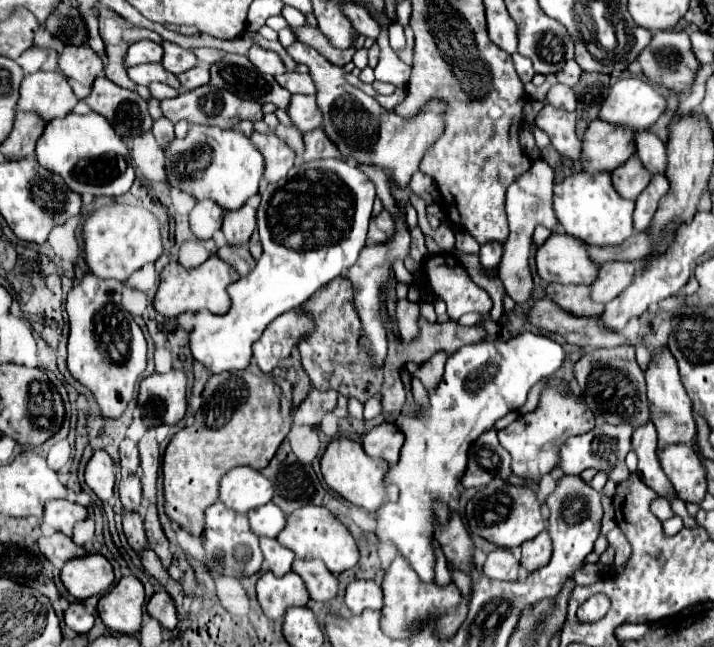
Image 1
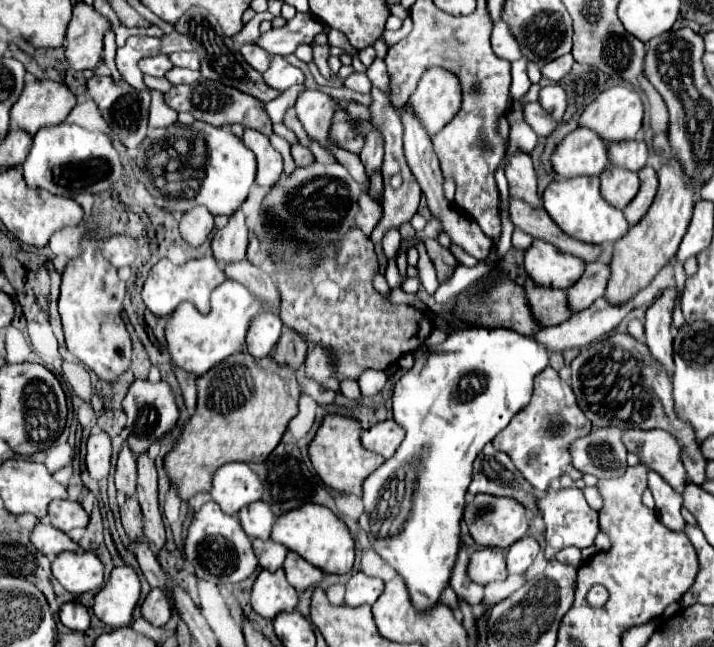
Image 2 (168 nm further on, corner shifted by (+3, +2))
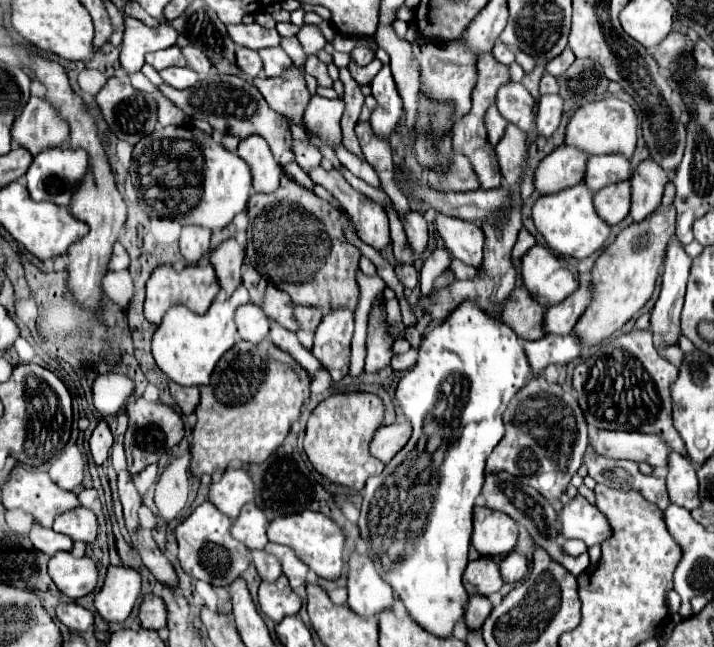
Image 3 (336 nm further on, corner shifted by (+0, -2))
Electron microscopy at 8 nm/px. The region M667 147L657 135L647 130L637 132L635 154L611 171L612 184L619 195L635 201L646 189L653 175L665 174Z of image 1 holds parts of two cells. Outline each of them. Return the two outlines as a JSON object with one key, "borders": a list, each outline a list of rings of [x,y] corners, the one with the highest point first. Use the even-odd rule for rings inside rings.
{"borders":[[[[647,130],[637,132],[637,147],[635,154],[641,159],[648,171],[665,174],[667,169],[667,147],[657,135]]],[[[636,154],[630,156],[626,163],[611,171],[612,184],[619,195],[635,201],[638,196],[646,189],[653,177],[653,173],[644,167],[641,159]]]]}

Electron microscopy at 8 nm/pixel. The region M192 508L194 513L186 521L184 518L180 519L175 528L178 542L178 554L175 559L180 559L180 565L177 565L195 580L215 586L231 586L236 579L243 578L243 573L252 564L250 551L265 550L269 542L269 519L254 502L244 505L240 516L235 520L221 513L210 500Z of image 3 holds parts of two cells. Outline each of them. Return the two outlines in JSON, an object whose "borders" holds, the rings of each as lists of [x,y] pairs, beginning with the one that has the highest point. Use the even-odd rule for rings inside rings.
{"borders":[[[[210,500],[192,508],[194,513],[186,521],[180,519],[175,528],[178,542],[175,559],[180,559],[180,565],[177,565],[195,580],[215,586],[231,586],[236,579],[243,578],[243,573],[252,564],[250,551],[241,541],[234,539],[231,532],[233,520],[221,513]]],[[[250,502],[242,507],[240,516],[233,520],[231,532],[234,539],[246,545],[249,551],[265,550],[269,542],[268,527],[269,519],[264,511],[257,507],[254,502]]]]}

